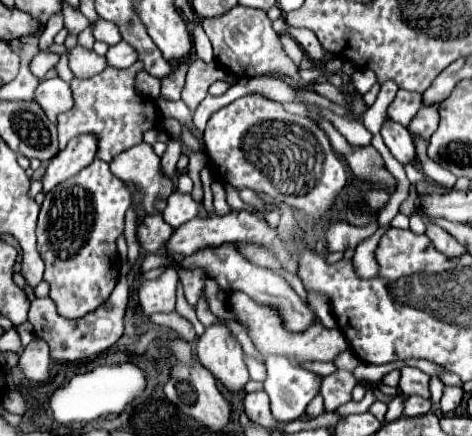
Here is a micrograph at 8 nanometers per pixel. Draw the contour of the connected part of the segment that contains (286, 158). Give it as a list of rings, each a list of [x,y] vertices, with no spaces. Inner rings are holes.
[[[262,93],[244,95],[210,115],[206,123],[206,153],[212,171],[232,183],[236,189],[250,187],[254,191],[264,191],[270,197],[276,197],[288,203],[292,209],[300,209],[308,215],[324,215],[346,185],[344,165],[340,163],[328,135],[320,129],[320,125],[310,117],[288,113],[278,101],[272,101]]]

